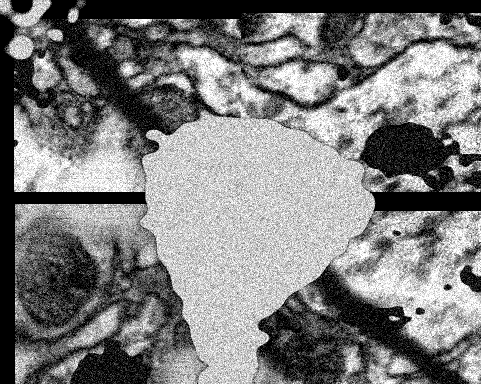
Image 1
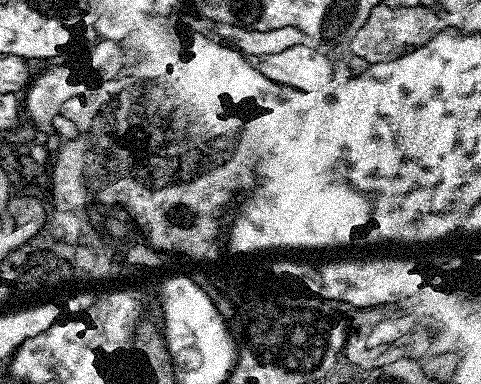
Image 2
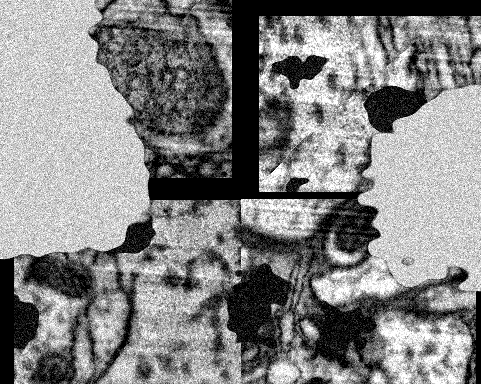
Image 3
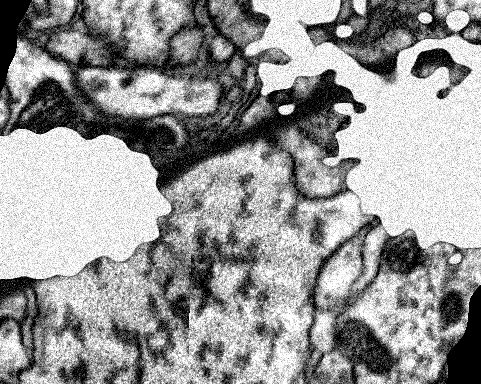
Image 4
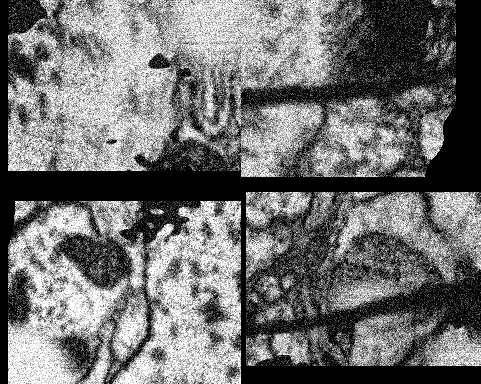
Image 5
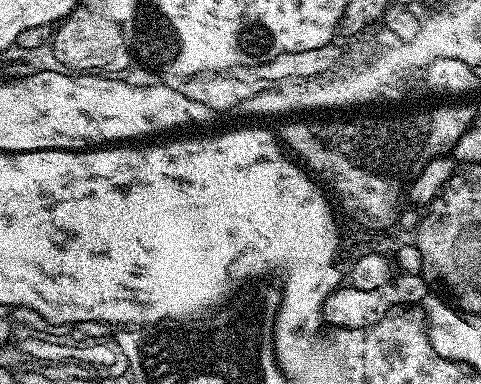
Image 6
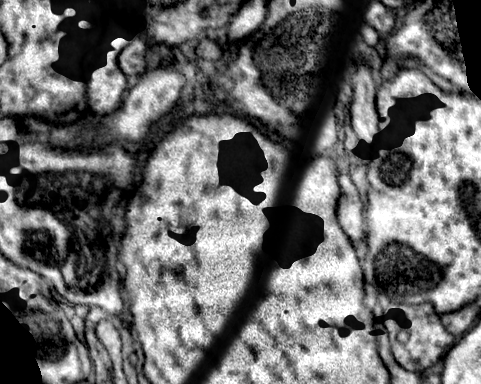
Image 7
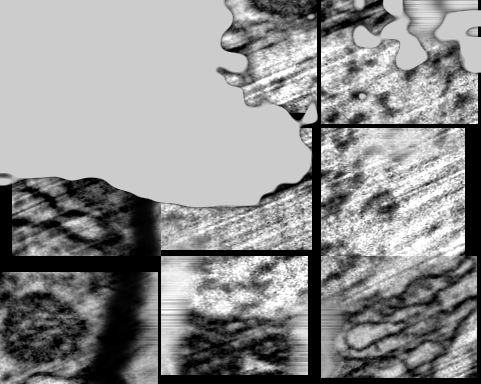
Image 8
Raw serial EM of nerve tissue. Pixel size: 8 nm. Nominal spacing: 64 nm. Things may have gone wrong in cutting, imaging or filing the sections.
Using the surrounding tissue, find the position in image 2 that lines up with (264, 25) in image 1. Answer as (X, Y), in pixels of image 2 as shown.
(268, 11)

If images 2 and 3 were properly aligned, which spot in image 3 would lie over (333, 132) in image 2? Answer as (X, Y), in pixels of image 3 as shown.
(184, 323)

